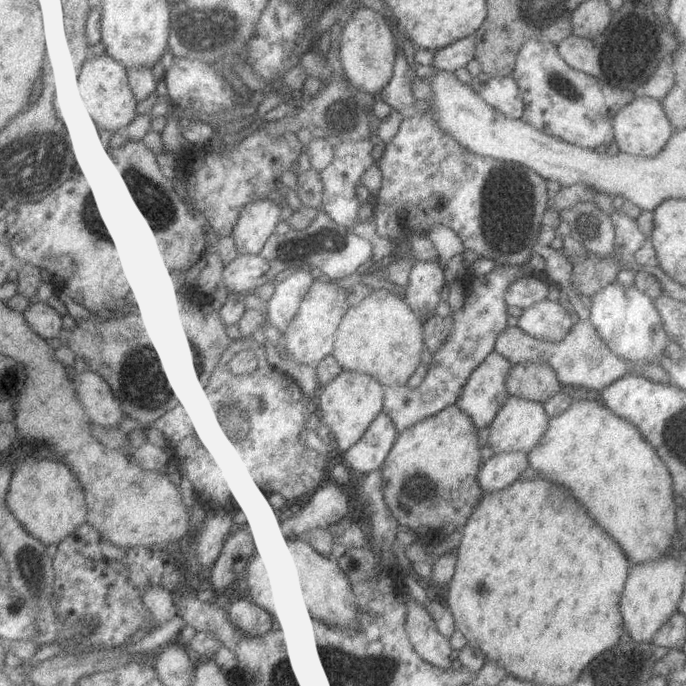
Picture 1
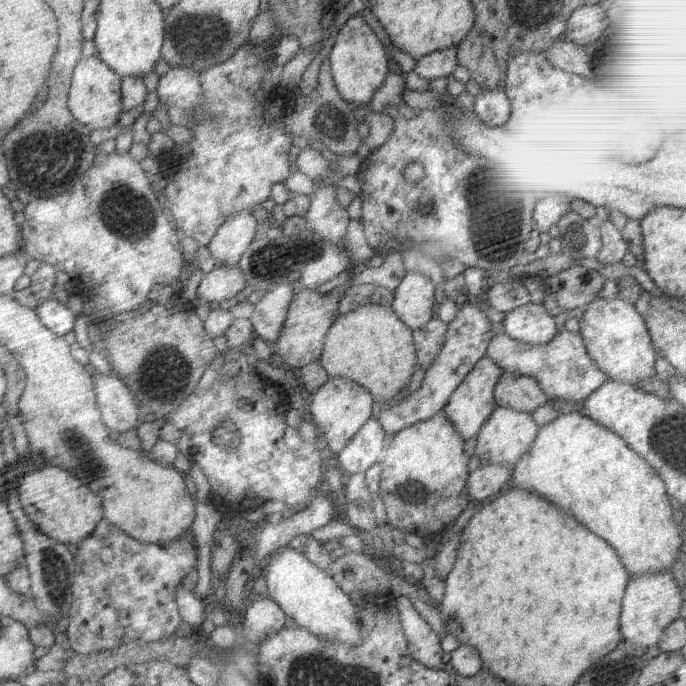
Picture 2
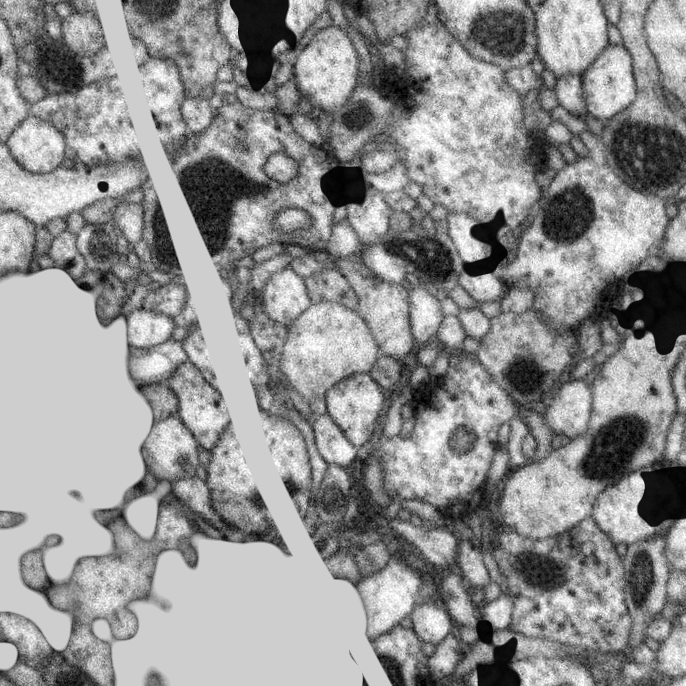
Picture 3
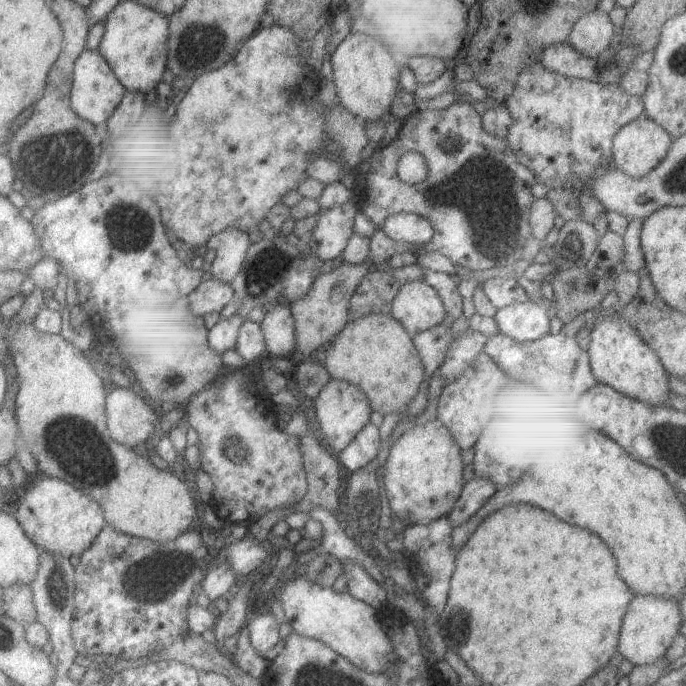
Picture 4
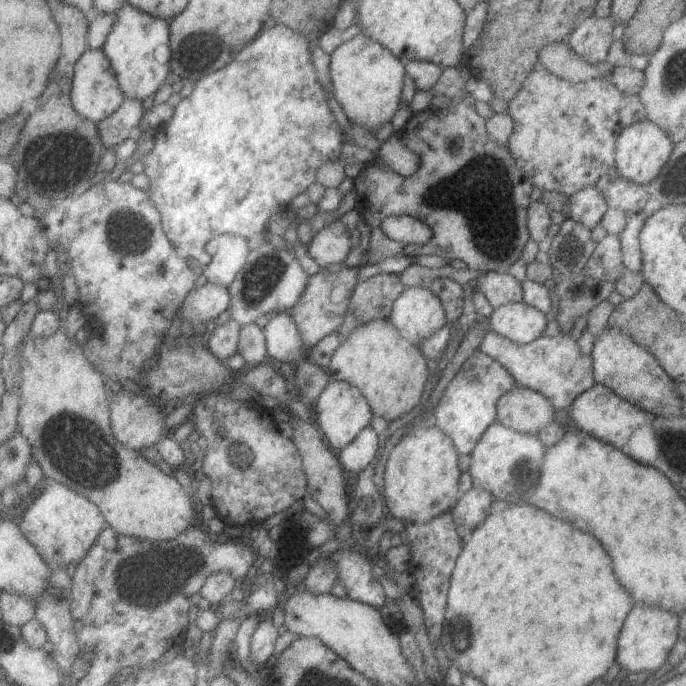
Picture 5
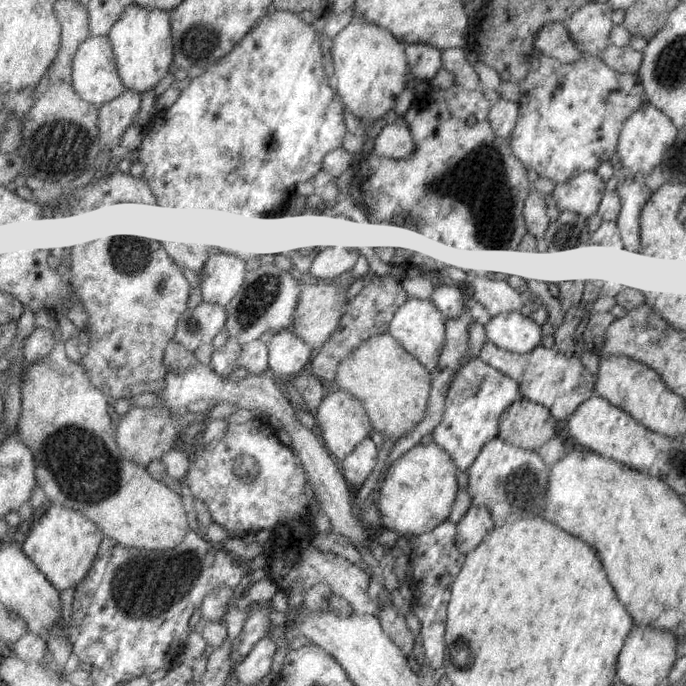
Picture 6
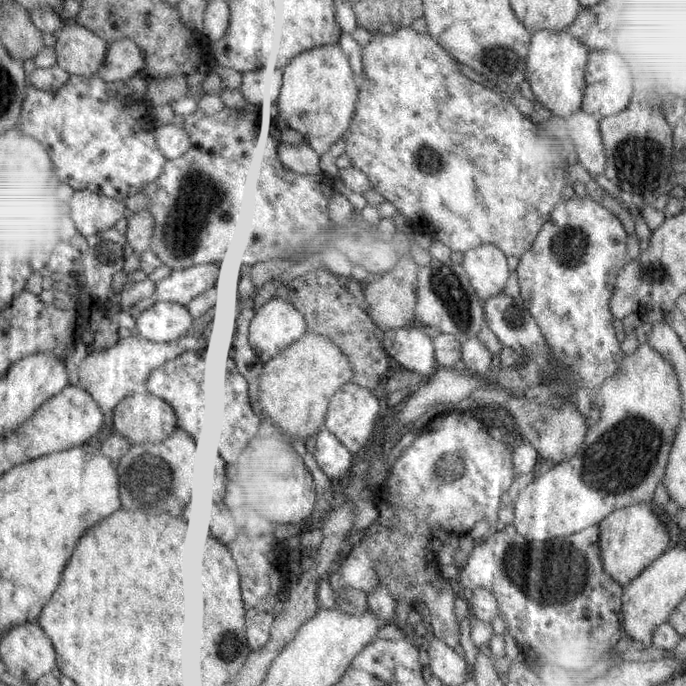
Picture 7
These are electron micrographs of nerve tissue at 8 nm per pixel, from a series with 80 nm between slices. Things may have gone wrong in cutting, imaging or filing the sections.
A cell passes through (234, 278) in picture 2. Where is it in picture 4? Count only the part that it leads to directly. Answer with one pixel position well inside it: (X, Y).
(210, 297)

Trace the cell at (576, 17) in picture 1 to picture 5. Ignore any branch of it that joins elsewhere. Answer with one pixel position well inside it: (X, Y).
(591, 39)

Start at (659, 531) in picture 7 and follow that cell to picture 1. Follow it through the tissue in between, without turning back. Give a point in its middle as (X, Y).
(45, 496)

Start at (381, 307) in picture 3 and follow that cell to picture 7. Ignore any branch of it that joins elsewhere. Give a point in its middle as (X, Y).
(392, 296)

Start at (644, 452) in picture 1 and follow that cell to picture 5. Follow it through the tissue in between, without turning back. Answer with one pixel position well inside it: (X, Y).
(655, 545)

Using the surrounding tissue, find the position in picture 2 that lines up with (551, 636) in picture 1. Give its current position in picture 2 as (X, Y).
(549, 637)

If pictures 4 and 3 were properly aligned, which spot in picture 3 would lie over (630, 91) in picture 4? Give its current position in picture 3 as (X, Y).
(42, 96)

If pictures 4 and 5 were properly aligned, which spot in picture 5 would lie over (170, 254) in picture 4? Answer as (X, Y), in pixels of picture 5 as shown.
(170, 254)

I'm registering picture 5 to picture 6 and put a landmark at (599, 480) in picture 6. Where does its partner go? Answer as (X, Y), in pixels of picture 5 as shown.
(599, 472)

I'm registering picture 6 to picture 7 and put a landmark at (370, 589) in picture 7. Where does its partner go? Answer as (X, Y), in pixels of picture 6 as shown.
(328, 597)

